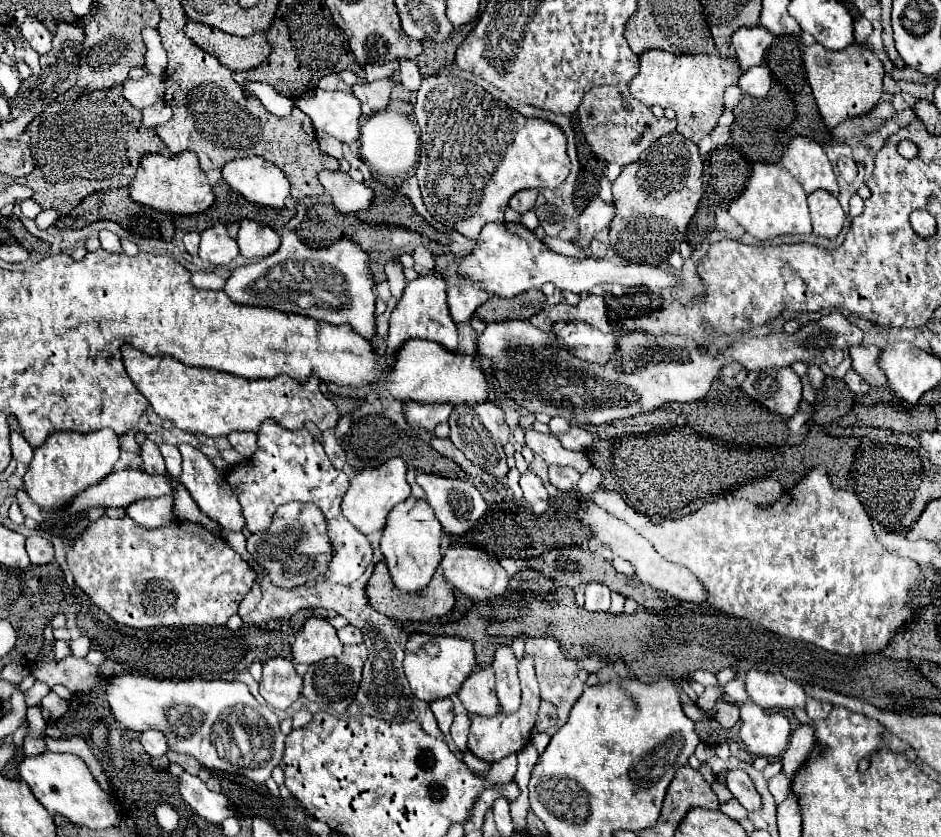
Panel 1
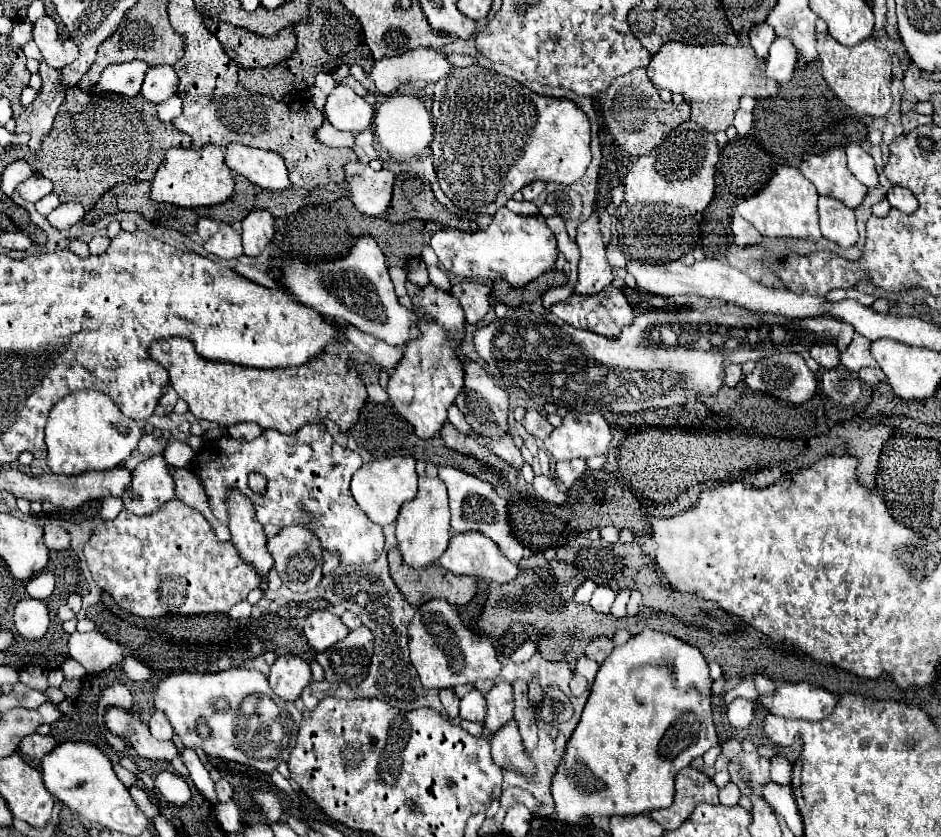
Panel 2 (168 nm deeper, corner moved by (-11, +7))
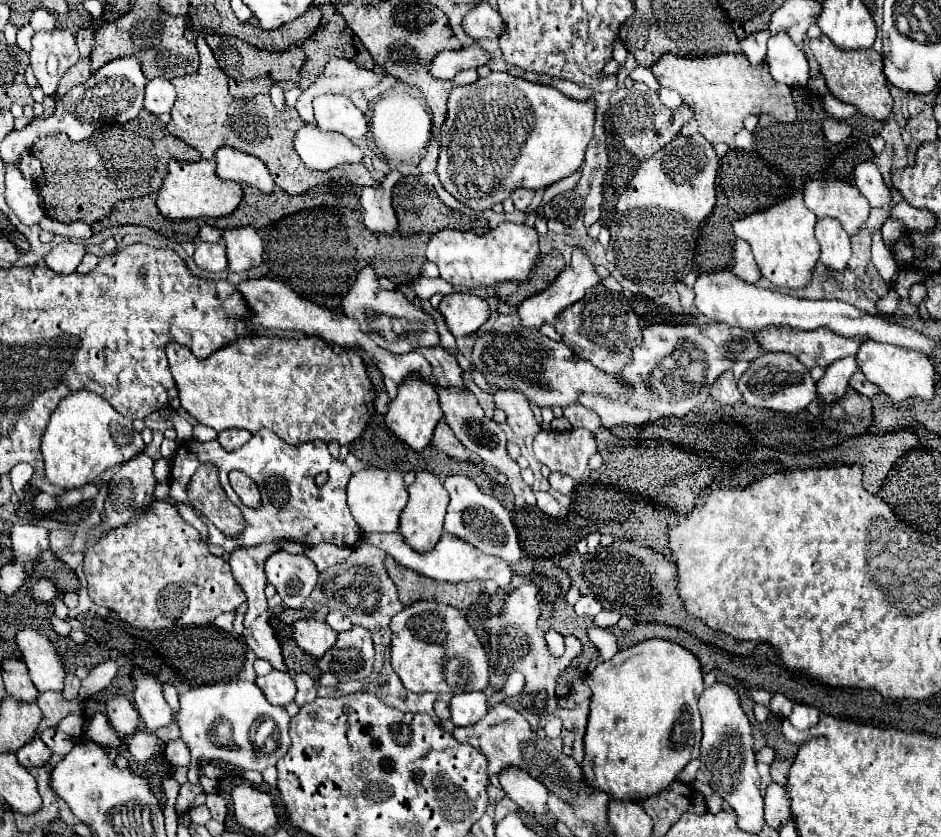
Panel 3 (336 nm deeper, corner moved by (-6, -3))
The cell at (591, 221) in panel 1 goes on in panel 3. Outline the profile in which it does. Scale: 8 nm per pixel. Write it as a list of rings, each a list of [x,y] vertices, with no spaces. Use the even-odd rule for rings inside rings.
[[[575,246],[575,248],[573,248],[573,256],[571,256],[571,266],[569,266],[569,270],[567,270],[567,272],[561,272],[559,278],[557,278],[547,290],[539,292],[537,296],[531,296],[529,300],[525,300],[525,302],[519,306],[519,316],[521,316],[521,320],[523,320],[523,326],[539,328],[543,322],[555,324],[555,316],[557,316],[563,308],[575,304],[577,300],[581,300],[587,290],[591,290],[591,288],[595,288],[595,286],[599,286],[599,284],[601,284],[601,278],[599,278],[599,274],[595,272],[595,266],[593,266],[593,262],[591,262],[589,256],[587,256],[587,250],[581,248],[581,246]]]

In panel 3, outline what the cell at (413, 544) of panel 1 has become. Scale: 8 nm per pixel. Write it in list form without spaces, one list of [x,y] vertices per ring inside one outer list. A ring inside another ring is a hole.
[[[417,472],[415,482],[407,490],[409,490],[409,502],[407,502],[405,510],[401,512],[399,534],[415,552],[425,554],[427,550],[435,548],[435,544],[443,536],[443,516],[445,516],[445,510],[449,504],[449,496],[447,496],[447,490],[443,488],[441,480],[431,472]]]

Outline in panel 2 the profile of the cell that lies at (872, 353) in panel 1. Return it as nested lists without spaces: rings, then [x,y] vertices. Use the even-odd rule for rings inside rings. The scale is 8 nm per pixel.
[[[854,334],[850,346],[842,352],[840,362],[848,370],[852,370],[852,372],[858,372],[864,366],[870,366],[870,368],[878,367],[876,360],[870,354],[870,340],[864,338],[864,336],[860,336],[860,334]]]

